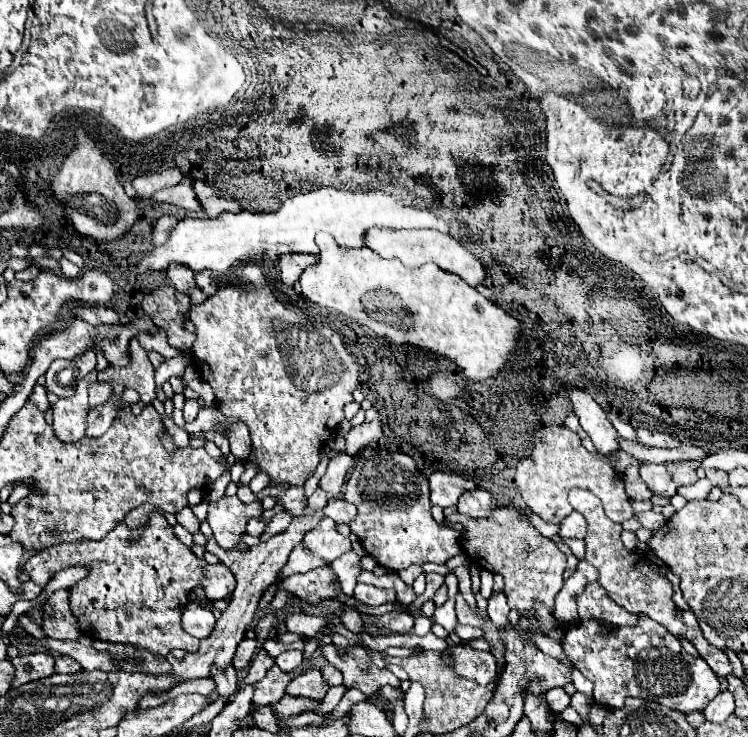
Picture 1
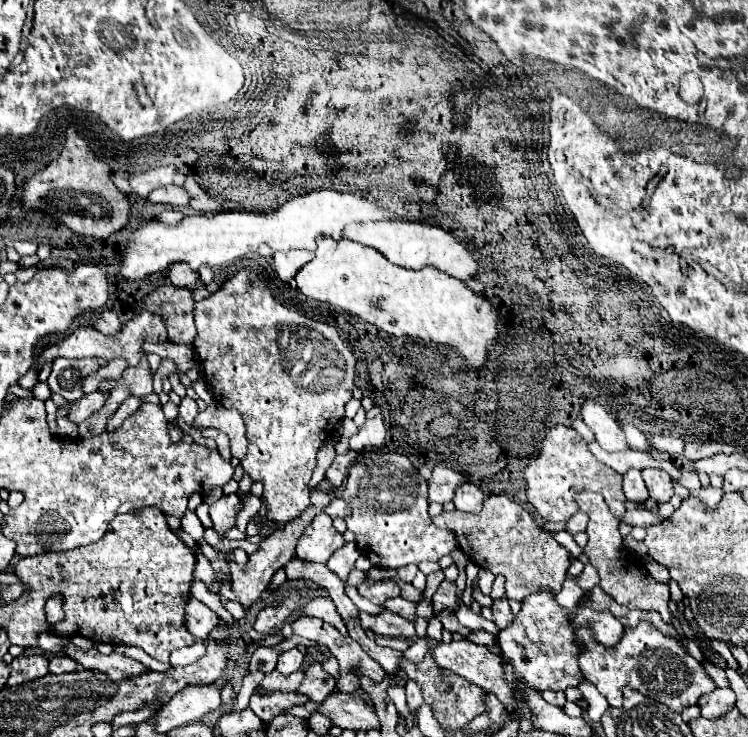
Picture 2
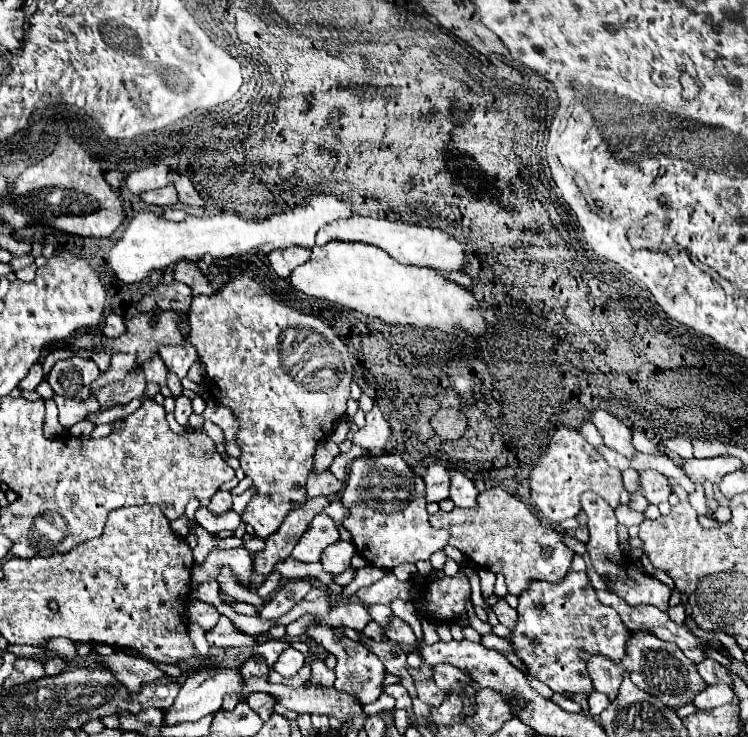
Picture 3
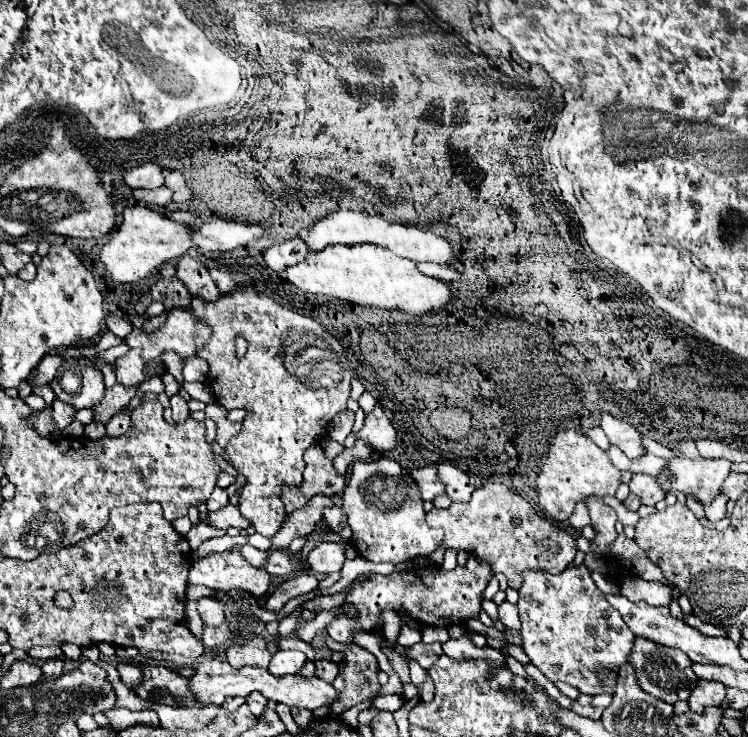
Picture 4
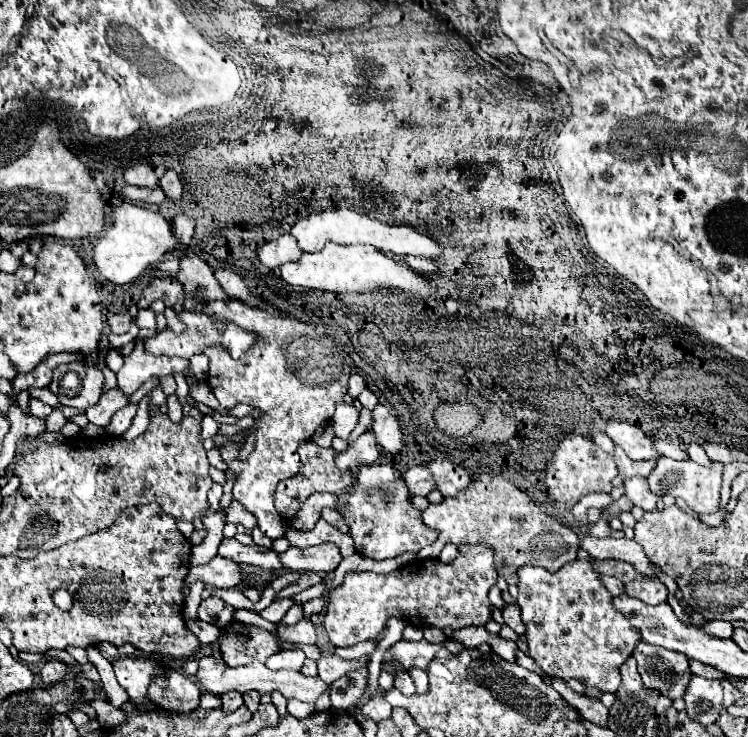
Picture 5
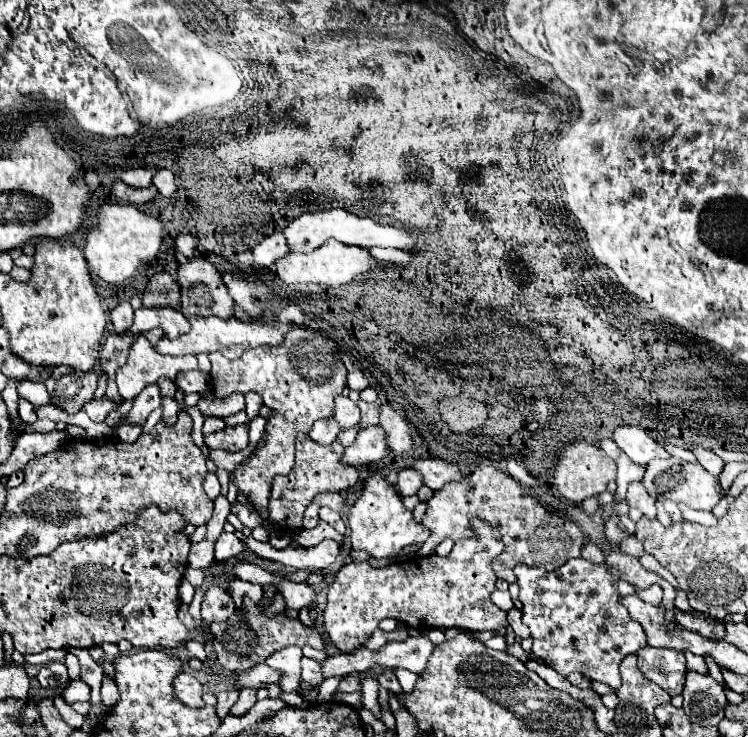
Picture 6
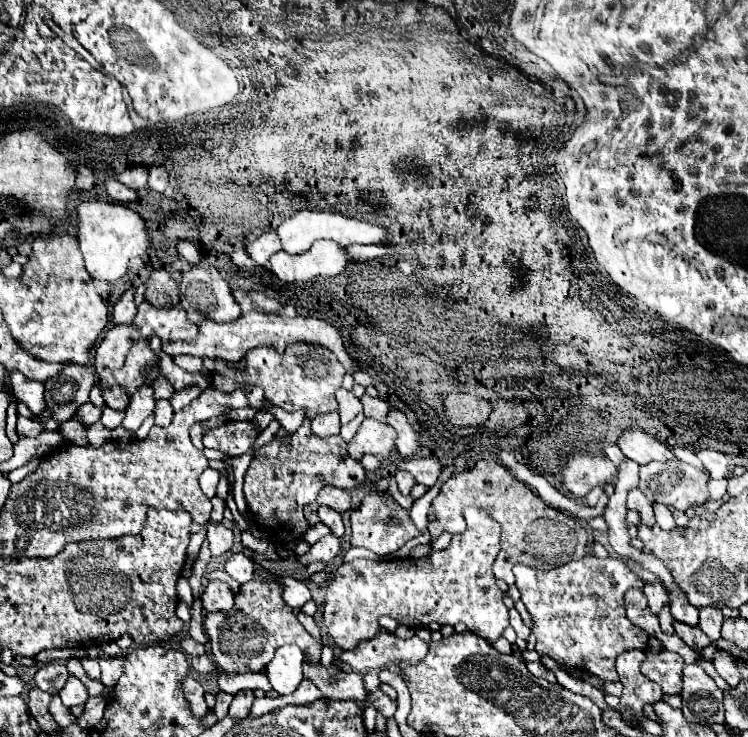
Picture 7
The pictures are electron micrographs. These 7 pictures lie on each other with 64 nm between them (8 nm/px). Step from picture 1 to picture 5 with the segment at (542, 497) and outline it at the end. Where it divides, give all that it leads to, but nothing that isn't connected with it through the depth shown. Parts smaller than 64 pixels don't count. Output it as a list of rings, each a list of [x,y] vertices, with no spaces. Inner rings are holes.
[[[566,432],[554,450],[542,480],[548,496],[548,506],[552,506],[558,514],[570,512],[572,506],[590,492],[606,492],[606,494],[612,492],[612,480],[616,478],[616,474],[618,474],[616,462],[608,452],[598,448],[586,436],[580,436],[576,432]]]

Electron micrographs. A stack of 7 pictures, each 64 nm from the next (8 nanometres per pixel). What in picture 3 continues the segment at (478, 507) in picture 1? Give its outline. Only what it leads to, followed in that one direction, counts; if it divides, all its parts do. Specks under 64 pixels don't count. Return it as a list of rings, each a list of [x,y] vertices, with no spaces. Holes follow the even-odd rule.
[[[452,470],[452,488],[450,488],[450,500],[458,506],[458,508],[472,508],[476,506],[476,486],[472,480],[468,480],[464,474]]]

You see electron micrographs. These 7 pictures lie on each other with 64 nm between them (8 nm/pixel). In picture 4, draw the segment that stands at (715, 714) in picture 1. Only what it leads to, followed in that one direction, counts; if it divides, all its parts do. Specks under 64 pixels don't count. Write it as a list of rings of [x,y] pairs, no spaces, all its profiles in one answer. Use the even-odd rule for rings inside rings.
[[[700,680],[700,684],[692,690],[692,696],[688,698],[692,712],[704,712],[706,706],[720,706],[726,698],[726,686],[720,682],[708,682]]]

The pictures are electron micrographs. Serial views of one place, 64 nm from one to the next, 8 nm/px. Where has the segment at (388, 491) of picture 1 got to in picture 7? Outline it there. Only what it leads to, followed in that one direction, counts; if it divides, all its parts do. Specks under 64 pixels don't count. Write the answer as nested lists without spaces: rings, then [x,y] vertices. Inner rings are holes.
[[[376,488],[366,492],[366,496],[360,502],[360,506],[356,510],[352,510],[350,524],[352,524],[352,540],[350,540],[352,546],[368,548],[378,556],[388,556],[388,554],[396,552],[400,546],[404,546],[408,540],[412,540],[412,538],[422,534],[412,524],[412,518],[408,514],[408,510],[404,510],[390,494],[380,492]]]

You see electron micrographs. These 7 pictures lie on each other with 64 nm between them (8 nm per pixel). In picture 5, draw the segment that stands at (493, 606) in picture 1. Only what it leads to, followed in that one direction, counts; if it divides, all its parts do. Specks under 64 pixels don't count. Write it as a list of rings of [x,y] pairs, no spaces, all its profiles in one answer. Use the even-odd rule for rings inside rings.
[[[506,604],[502,608],[502,618],[504,618],[504,624],[508,624],[518,636],[524,636],[524,624],[520,620],[520,608],[518,608],[518,604]]]

